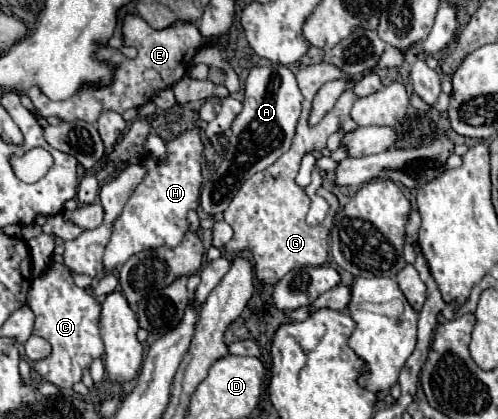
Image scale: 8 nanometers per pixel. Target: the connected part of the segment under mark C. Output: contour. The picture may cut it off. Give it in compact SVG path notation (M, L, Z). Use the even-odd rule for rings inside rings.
M53 262L46 272L33 278L27 304L35 312L33 334L45 338L51 344L51 354L35 360L33 370L37 372L37 376L55 384L57 388L71 388L81 380L81 370L95 358L101 358L105 354L103 340L99 336L101 304L87 290L79 288L73 282L69 270L57 262Z

